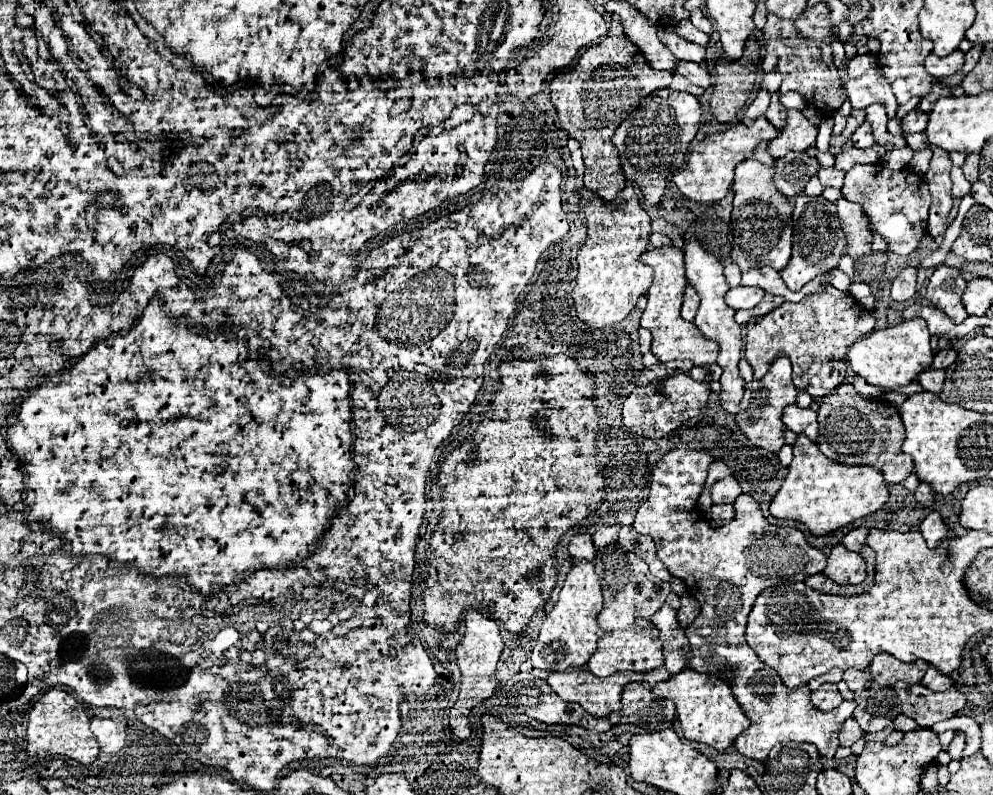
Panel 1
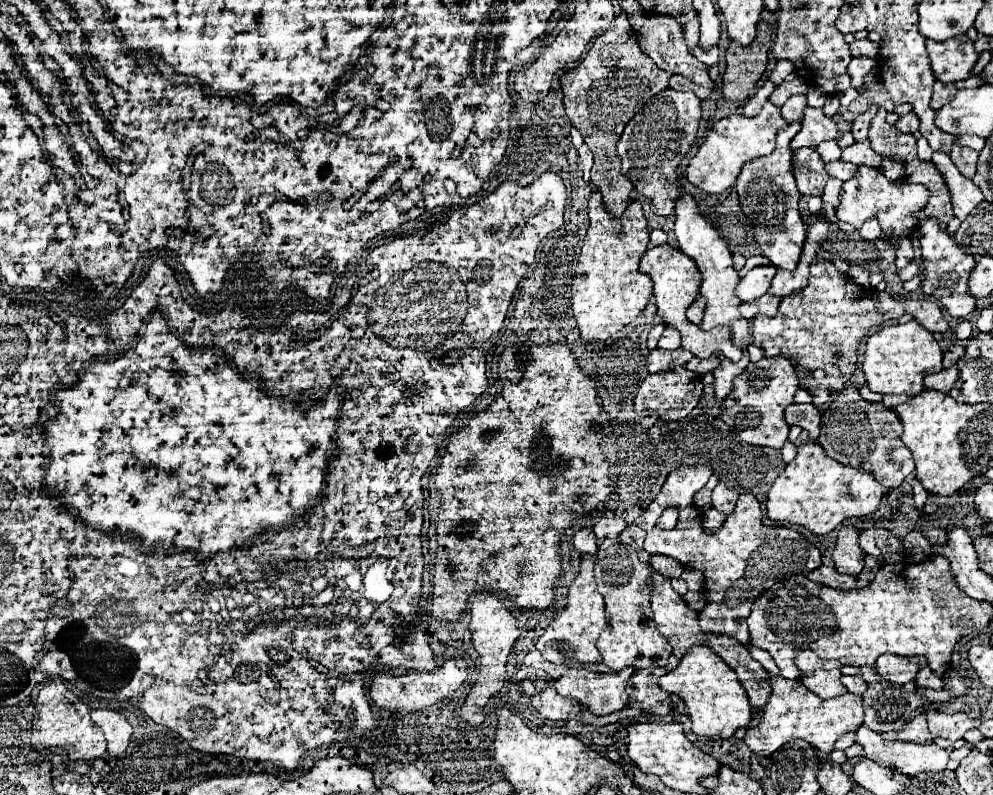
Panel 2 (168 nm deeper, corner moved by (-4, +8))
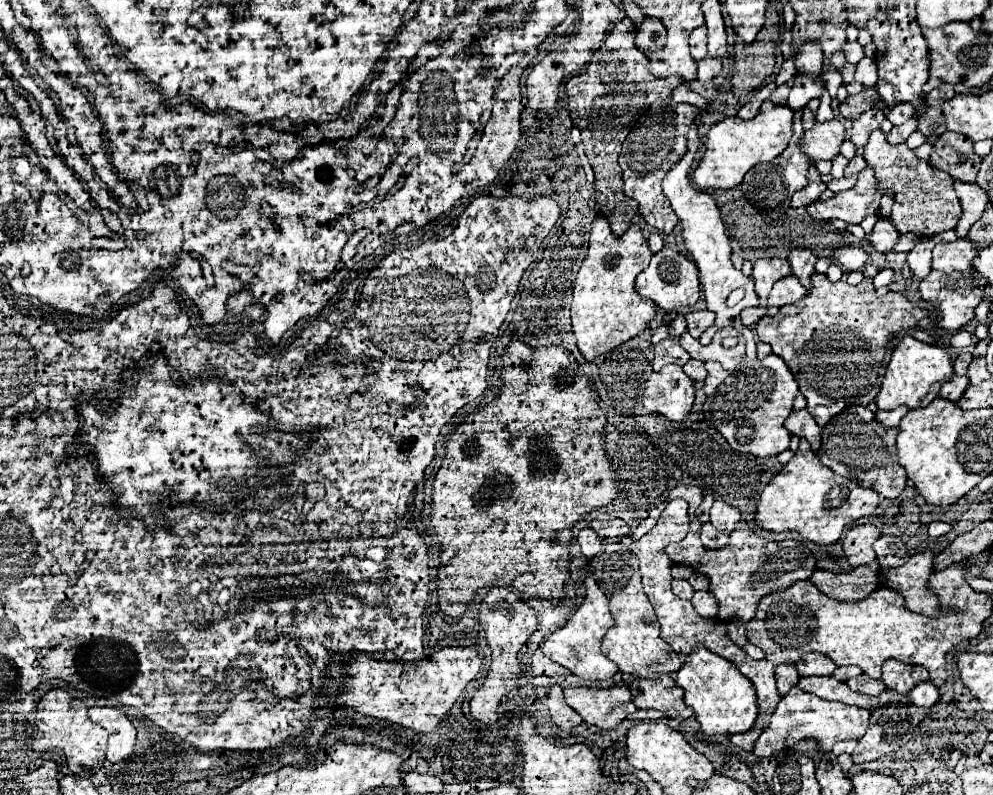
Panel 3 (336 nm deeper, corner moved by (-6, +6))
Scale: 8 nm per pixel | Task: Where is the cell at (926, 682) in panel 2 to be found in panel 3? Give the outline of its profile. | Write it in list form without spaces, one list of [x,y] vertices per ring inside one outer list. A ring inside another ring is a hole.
[[[922,681],[920,685],[916,685],[912,691],[910,691],[910,701],[918,707],[932,707],[940,695],[938,695],[938,687],[932,685],[932,681]]]

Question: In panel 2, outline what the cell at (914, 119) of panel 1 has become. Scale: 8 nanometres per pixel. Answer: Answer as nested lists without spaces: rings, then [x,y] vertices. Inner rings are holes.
[[[908,113],[908,115],[900,117],[894,127],[896,127],[900,133],[914,133],[914,131],[918,131],[918,117],[916,117],[914,113]]]

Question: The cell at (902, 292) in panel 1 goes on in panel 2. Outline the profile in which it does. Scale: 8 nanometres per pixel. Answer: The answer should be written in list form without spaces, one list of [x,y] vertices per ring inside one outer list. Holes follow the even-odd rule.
[[[884,233],[880,239],[884,239],[884,241],[896,239],[896,241],[892,243],[892,247],[896,249],[896,267],[898,267],[898,269],[904,269],[904,267],[912,261],[912,257],[914,257],[914,247],[912,247],[912,241],[910,241],[908,237]]]

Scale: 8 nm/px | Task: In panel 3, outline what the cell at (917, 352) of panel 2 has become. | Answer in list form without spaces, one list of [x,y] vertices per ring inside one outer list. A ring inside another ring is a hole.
[[[902,335],[898,337],[898,345],[894,347],[892,359],[886,367],[880,393],[876,395],[876,405],[878,409],[894,409],[898,405],[906,405],[910,409],[926,407],[938,397],[940,385],[950,381],[952,377],[954,377],[952,361],[944,347],[918,341],[912,335]]]

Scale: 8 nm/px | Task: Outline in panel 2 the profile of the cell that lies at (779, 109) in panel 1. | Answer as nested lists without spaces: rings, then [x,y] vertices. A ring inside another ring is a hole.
[[[794,95],[780,109],[782,109],[784,119],[790,123],[790,121],[802,121],[806,107],[808,107],[806,105],[806,95]]]

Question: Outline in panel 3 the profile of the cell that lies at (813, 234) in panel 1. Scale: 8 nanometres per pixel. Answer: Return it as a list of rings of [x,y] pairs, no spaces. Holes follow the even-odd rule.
[[[788,275],[788,277],[782,277],[780,281],[776,281],[776,285],[770,291],[768,305],[784,307],[788,303],[798,303],[804,295],[806,295],[806,289],[800,285],[800,281],[796,281],[794,275]]]

